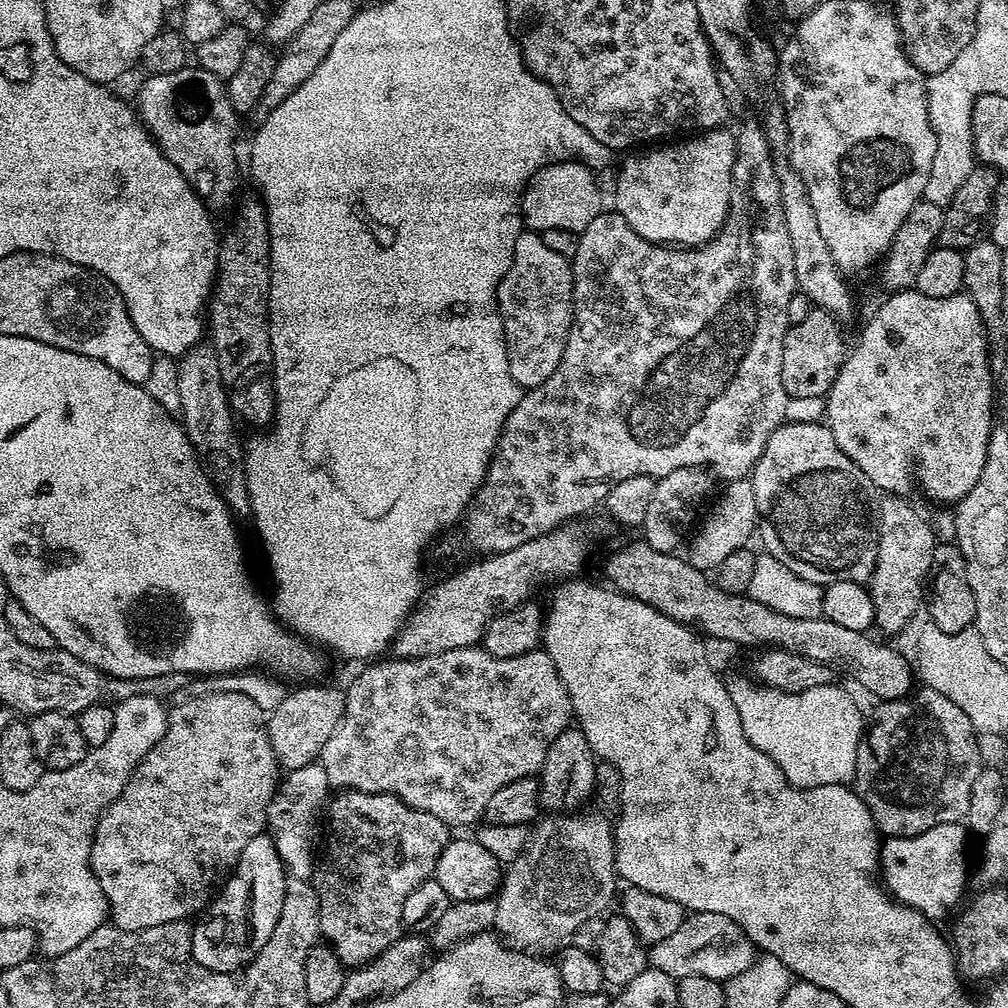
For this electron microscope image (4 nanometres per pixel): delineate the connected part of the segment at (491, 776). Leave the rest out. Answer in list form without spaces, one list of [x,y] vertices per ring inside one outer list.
[[[473,646],[458,650],[446,650],[442,654],[426,658],[384,659],[380,658],[375,662],[365,663],[361,667],[364,669],[349,684],[346,684],[344,693],[346,710],[342,714],[338,726],[334,726],[334,734],[330,734],[326,746],[322,746],[322,754],[318,761],[322,770],[326,770],[329,789],[385,792],[396,796],[412,808],[422,810],[426,814],[434,814],[434,818],[442,818],[442,822],[446,825],[472,823],[475,825],[484,815],[486,802],[490,802],[491,796],[497,790],[502,790],[502,786],[506,786],[506,782],[514,782],[518,778],[536,776],[539,773],[546,758],[546,750],[550,750],[550,742],[554,742],[554,738],[558,738],[558,734],[566,731],[574,720],[572,695],[566,690],[554,662],[543,650],[518,654],[518,658],[494,658],[494,654],[487,652],[483,646]]]

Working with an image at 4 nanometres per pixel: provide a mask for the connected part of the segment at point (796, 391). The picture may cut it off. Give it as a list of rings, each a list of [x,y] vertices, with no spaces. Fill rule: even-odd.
[[[813,307],[802,322],[791,325],[782,342],[782,386],[793,401],[827,397],[846,359],[841,321]]]

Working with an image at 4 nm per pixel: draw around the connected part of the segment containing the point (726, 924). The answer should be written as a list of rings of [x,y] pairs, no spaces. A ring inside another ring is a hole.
[[[688,912],[682,926],[678,926],[675,934],[670,934],[670,938],[662,938],[662,942],[651,945],[646,953],[647,963],[651,967],[662,970],[662,974],[670,974],[677,981],[686,976],[697,976],[727,982],[730,978],[742,974],[742,970],[750,970],[750,966],[758,959],[756,945],[750,942],[750,938],[735,922],[726,918],[726,914],[710,914],[709,912]]]

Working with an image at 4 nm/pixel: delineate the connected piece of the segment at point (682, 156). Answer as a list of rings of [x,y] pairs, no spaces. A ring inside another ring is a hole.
[[[721,126],[718,128],[709,128],[707,132],[702,132],[699,134],[692,134],[689,135],[687,138],[681,139],[684,140],[681,142],[681,144],[672,144],[676,142],[668,142],[665,144],[668,144],[665,146],[665,148],[656,148],[660,146],[652,146],[649,148],[652,148],[649,150],[649,152],[640,152],[637,154],[637,156],[628,156],[624,160],[624,165],[620,168],[620,173],[616,176],[616,204],[614,204],[615,211],[620,213],[620,216],[622,218],[626,218],[626,222],[630,226],[630,230],[634,230],[634,234],[638,234],[642,238],[646,238],[650,241],[651,244],[663,244],[665,246],[679,246],[681,248],[694,248],[699,245],[705,244],[708,240],[713,240],[717,234],[720,233],[720,227],[724,225],[725,218],[728,217],[728,207],[730,206],[730,194],[732,193],[732,167],[734,166],[734,158],[736,157],[736,137],[733,135],[733,133],[730,131],[727,132],[727,127]]]

